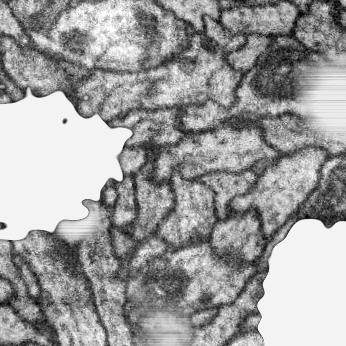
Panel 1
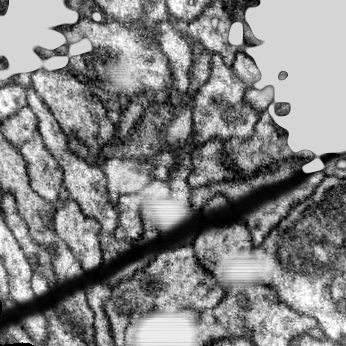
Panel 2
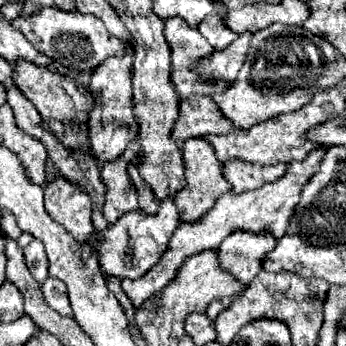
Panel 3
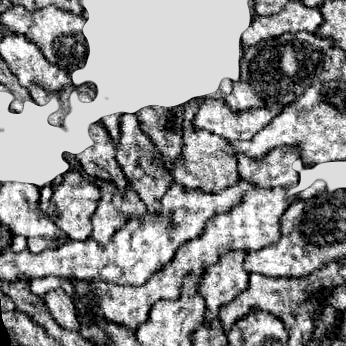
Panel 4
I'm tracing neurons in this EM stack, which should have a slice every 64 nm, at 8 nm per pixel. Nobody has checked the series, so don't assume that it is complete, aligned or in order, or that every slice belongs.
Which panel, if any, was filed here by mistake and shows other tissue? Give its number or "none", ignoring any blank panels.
none

